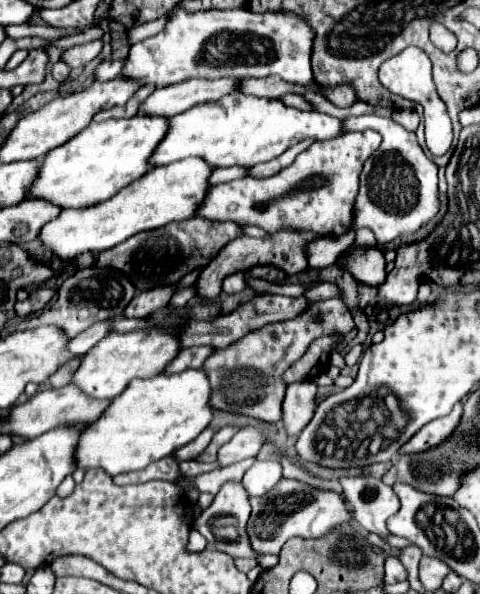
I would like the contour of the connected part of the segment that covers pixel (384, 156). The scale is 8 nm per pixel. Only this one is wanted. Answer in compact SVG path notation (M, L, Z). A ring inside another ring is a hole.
M347 118L343 120L342 134L359 132L367 128L377 130L383 136L383 142L379 150L363 166L359 194L353 206L351 228L369 228L377 238L377 246L385 246L403 234L417 232L423 224L437 216L441 206L437 190L437 164L425 156L423 148L417 144L415 134L405 130L391 118Z

